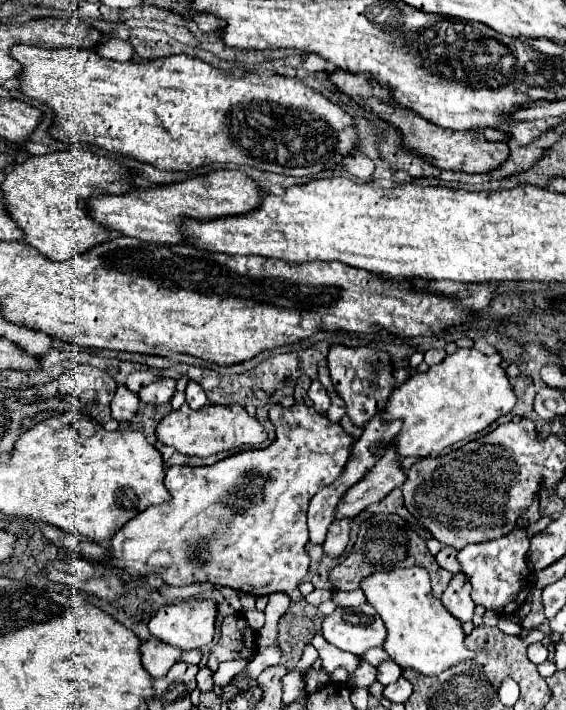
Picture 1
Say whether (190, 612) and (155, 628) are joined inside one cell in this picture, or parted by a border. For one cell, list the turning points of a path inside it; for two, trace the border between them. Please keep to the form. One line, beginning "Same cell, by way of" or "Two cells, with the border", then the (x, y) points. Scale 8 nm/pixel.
Same cell, by way of (172, 618)

